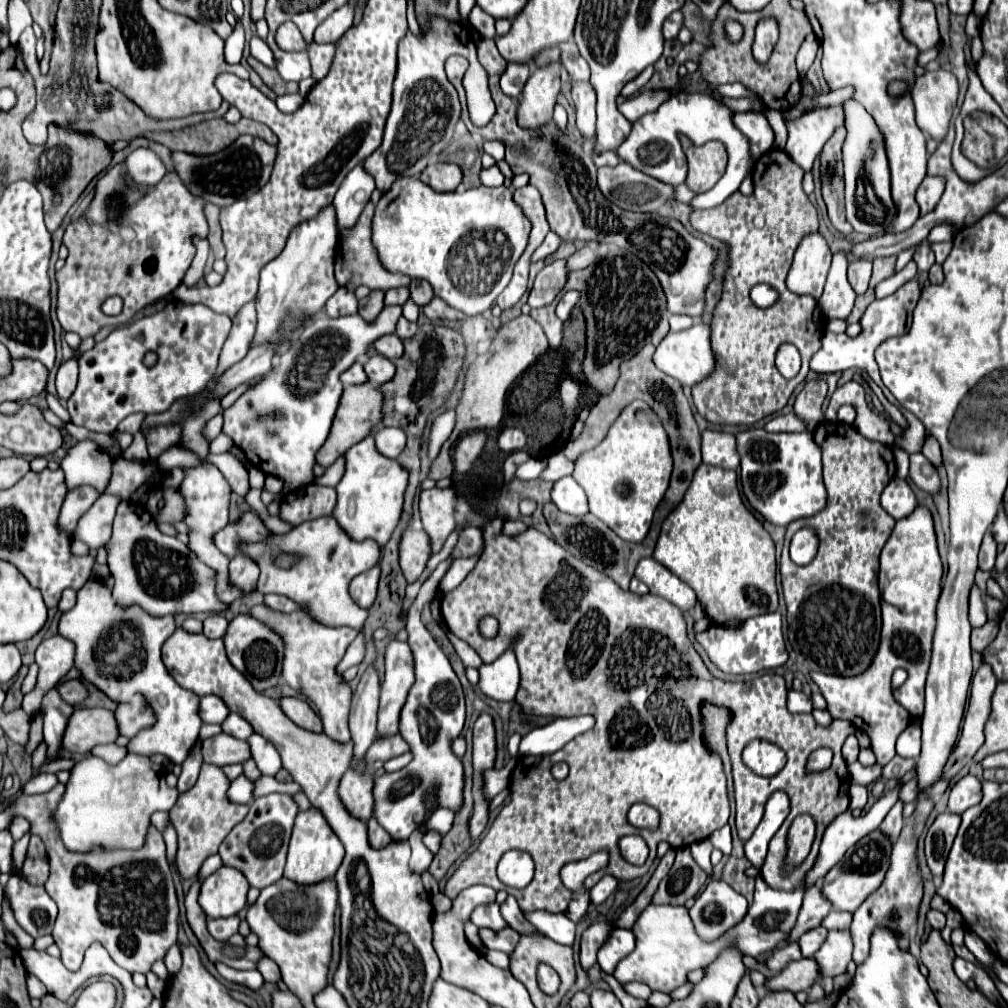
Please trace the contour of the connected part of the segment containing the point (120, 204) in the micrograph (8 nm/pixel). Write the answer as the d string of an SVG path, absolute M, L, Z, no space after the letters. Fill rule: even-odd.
M124 163L114 165L104 173L102 179L96 183L94 197L84 211L82 217L70 221L64 233L64 245L68 247L70 255L66 259L66 265L56 273L58 281L58 303L56 303L56 315L64 331L74 331L82 339L94 337L104 325L124 325L132 321L132 317L146 305L170 295L184 279L194 255L196 247L192 243L194 237L206 237L208 235L208 221L204 215L206 201L198 195L194 195L178 177L176 171L166 173L166 177L154 185L148 193L142 193L140 189L128 185L130 177L124 171ZM118 295L124 301L124 309L116 317L108 317L100 311L100 305L106 297Z

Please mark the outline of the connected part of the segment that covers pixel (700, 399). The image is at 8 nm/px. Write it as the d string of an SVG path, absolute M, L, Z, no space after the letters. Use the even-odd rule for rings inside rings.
M772 149L760 157L753 166L754 193L750 197L744 197L737 190L732 194L732 197L728 197L718 207L712 207L706 211L704 209L692 211L692 215L690 215L690 223L696 231L708 233L710 237L718 237L718 239L726 241L730 247L730 267L728 267L726 281L724 281L724 293L722 293L720 303L716 305L714 319L712 319L712 349L714 349L718 367L712 373L712 379L704 379L704 383L698 383L692 389L694 405L696 405L698 413L708 423L752 425L752 423L780 411L788 403L796 385L805 380L810 371L810 357L820 349L820 337L822 337L824 327L822 327L822 323L812 321L812 311L814 311L816 301L812 297L792 295L784 285L784 279L786 279L786 273L788 273L788 267L790 267L790 261L794 257L798 243L806 235L818 231L816 209L802 189L802 175L804 175L804 171L800 167L796 167L796 163L792 163L792 159L786 155L784 150ZM756 215L764 215L762 227L756 225L756 221L754 221ZM758 283L766 283L778 291L778 301L768 309L756 307L750 299L750 289ZM784 343L798 347L801 355L801 369L798 375L792 379L782 377L780 371L776 369L776 363L774 363L778 347Z

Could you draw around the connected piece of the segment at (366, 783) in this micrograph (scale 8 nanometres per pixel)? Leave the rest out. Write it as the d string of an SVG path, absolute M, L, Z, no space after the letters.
M346 771L340 781L340 799L348 805L348 811L358 819L370 819L374 815L374 773L366 771Z

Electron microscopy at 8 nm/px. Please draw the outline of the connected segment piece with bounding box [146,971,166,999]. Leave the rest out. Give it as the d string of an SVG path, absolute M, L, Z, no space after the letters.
M150 971L150 973L146 973L146 979L148 979L148 989L154 993L154 997L162 999L162 993L164 993L166 983L164 983L162 979L158 979L158 977L156 977L152 971Z

